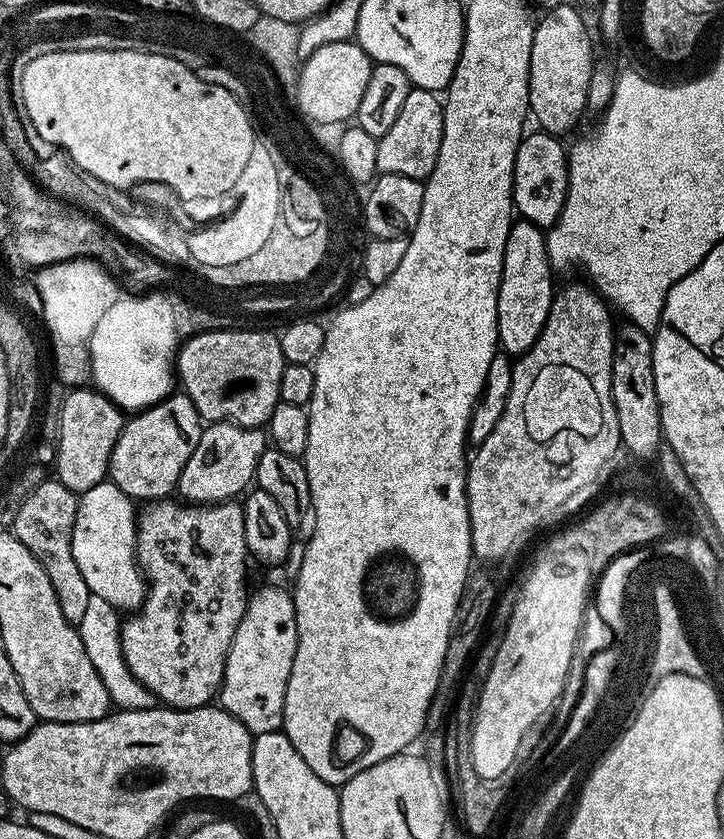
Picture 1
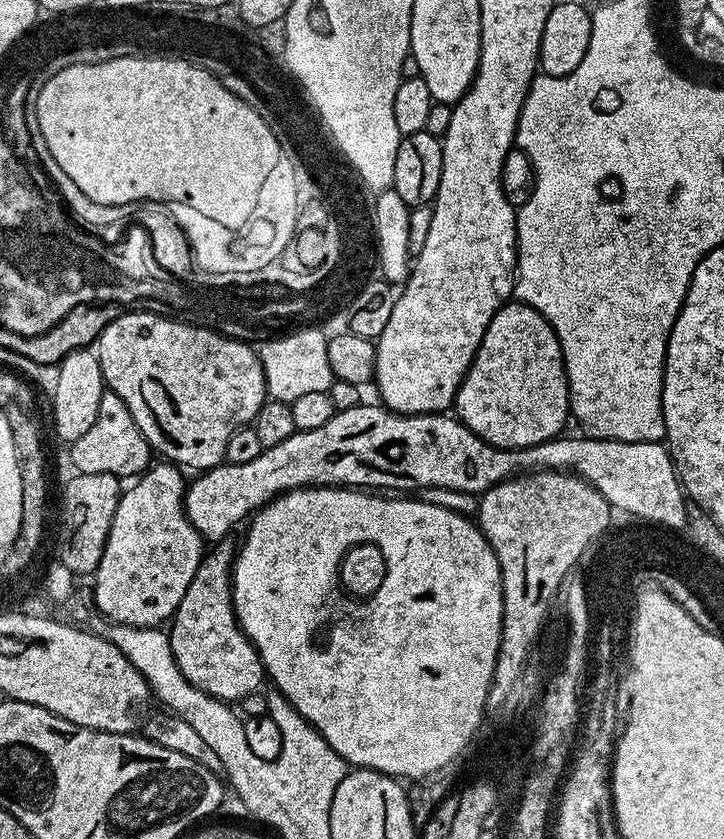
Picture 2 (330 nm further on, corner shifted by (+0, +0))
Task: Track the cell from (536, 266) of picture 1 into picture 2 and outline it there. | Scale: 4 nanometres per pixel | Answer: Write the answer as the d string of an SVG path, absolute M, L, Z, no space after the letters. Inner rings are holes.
M519 302L500 305L494 318L490 318L490 326L486 326L486 334L464 375L464 381L460 383L454 412L471 432L496 448L529 448L547 440L555 440L565 431L564 423L569 423L570 409L562 346L550 322L546 322L537 308Z

